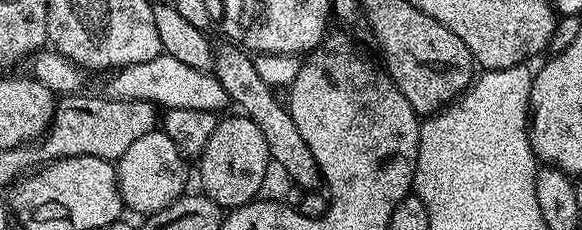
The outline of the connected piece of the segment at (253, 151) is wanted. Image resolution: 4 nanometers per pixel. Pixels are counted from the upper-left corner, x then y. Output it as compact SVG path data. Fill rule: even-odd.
M248 116L225 117L219 120L216 131L208 138L202 156L197 158L198 177L202 180L201 192L221 205L223 210L239 209L259 196L266 172L272 162L260 127Z

